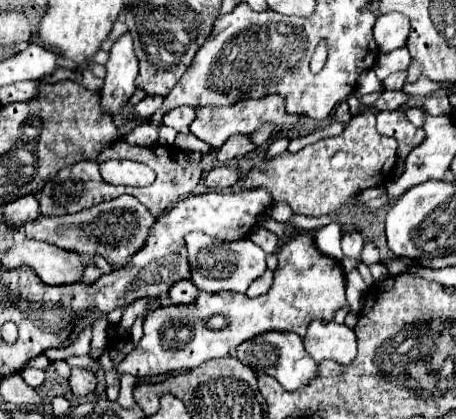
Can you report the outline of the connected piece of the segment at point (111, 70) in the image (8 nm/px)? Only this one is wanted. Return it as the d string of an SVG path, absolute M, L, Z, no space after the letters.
M125 32L111 48L107 60L107 76L101 88L101 108L109 114L121 110L121 106L135 92L135 78L139 74L137 58L133 52L133 38Z

